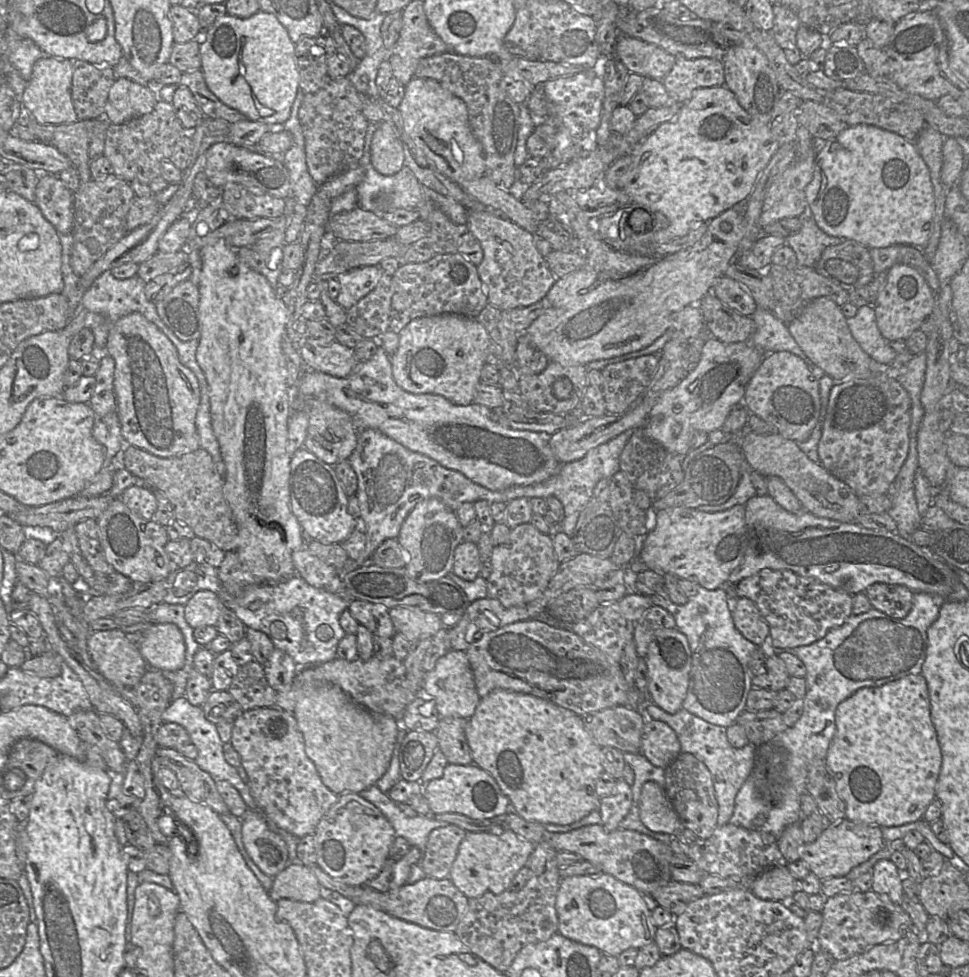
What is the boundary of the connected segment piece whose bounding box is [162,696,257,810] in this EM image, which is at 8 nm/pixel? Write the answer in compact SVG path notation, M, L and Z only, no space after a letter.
M185 696L171 701L169 706L162 714L162 722L177 723L184 727L190 736L190 741L198 750L198 756L194 760L196 764L204 771L208 772L215 781L226 780L234 786L240 793L244 802L250 810L257 810L257 805L250 793L248 784L243 782L237 768L227 763L224 758L223 745L217 726L205 718L204 711L200 706L194 706Z

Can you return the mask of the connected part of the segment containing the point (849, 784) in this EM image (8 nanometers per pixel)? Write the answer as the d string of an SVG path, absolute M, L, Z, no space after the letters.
M921 673L907 675L882 686L858 689L837 706L835 726L836 732L825 763L845 804L846 819L879 827L921 820L927 807L937 798L936 786L942 767L942 752L931 719L929 691L924 676Z

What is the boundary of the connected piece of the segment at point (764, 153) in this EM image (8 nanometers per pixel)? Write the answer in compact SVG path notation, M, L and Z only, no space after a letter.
M726 85L700 88L682 105L677 117L659 125L631 151L632 164L626 172L626 185L622 190L632 203L644 205L651 212L661 212L668 218L668 227L653 234L653 243L667 243L747 199L759 175L779 148L769 125L754 120Z

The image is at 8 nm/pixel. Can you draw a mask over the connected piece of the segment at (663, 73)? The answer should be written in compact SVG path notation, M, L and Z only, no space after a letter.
M620 35L615 55L632 73L663 81L672 70L676 57L642 39Z

